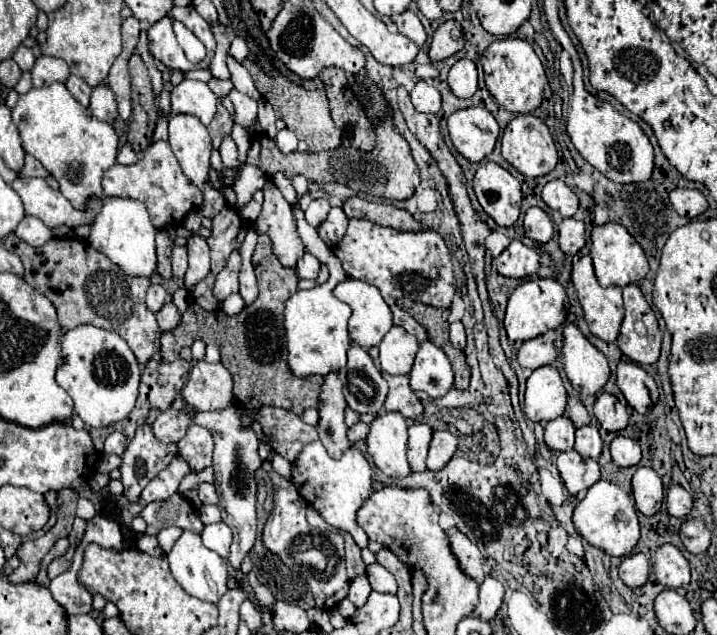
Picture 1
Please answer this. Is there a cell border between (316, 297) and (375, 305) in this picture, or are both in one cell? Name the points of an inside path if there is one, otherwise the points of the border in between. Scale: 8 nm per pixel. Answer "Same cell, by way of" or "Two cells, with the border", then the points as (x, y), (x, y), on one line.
Two cells, with the border (348, 277), (335, 286), (333, 294), (352, 308), (352, 314), (348, 321), (348, 333), (353, 344)

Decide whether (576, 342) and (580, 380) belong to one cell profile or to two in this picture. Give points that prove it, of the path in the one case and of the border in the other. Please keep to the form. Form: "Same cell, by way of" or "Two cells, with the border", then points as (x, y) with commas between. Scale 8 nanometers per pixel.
Same cell, by way of (576, 362)

